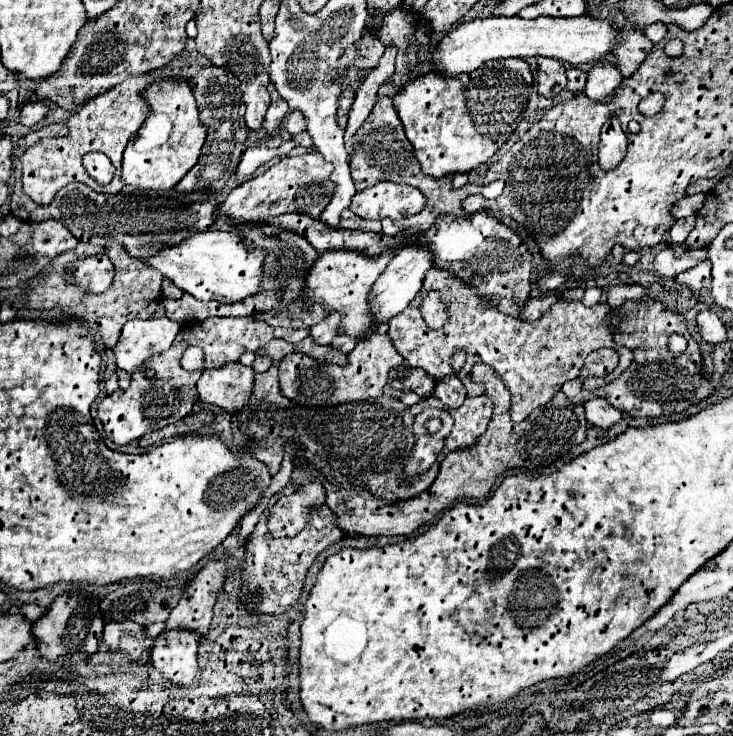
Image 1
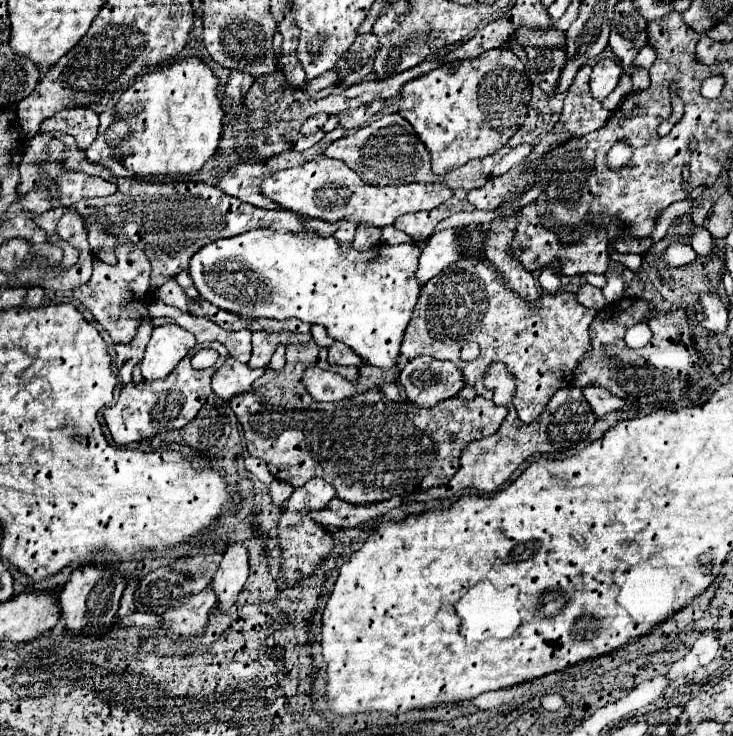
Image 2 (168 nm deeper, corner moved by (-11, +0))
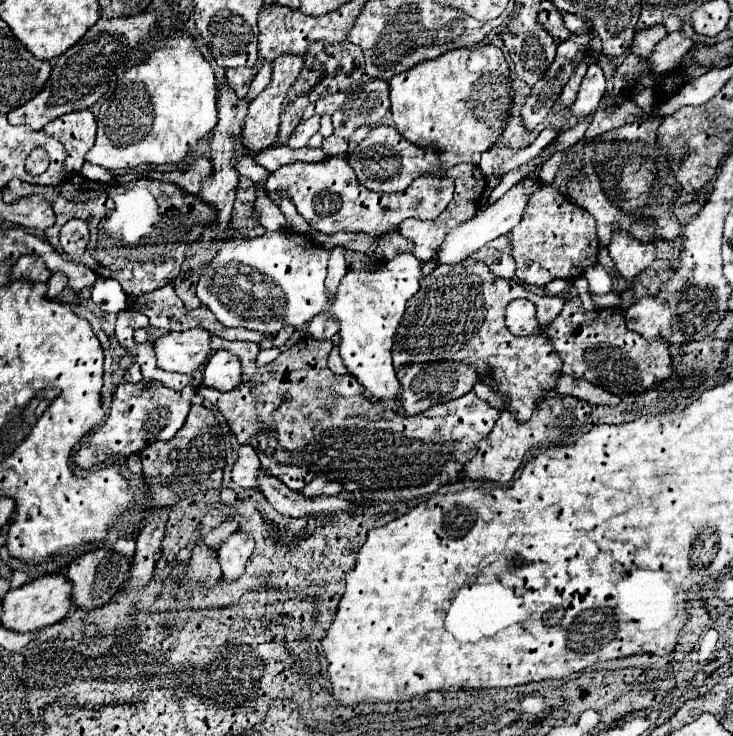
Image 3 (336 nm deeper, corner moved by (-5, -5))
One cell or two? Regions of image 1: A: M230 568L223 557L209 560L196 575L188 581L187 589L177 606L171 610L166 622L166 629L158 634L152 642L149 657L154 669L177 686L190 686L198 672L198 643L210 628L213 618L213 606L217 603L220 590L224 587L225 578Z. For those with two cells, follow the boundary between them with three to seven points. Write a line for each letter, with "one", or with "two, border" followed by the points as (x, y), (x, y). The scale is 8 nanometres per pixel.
A: two, border (166, 629), (174, 627), (191, 629), (199, 637)

